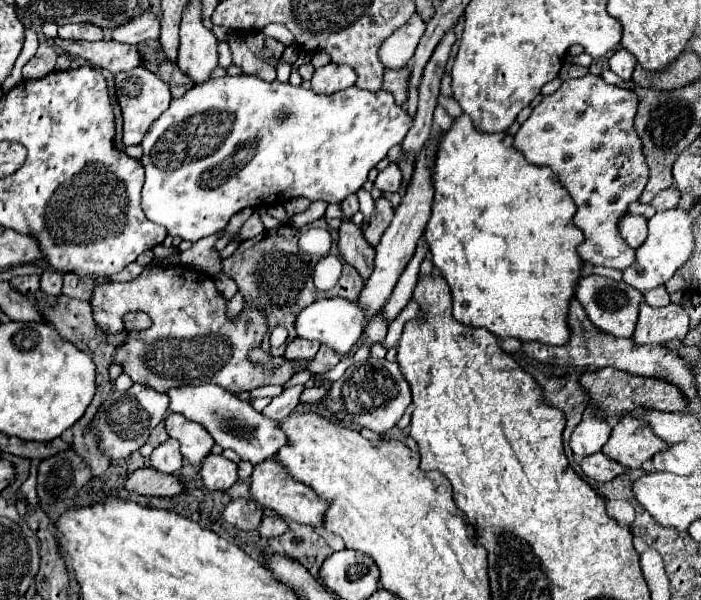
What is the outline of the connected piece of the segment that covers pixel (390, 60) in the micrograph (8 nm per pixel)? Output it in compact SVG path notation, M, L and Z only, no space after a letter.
M415 13L399 31L395 31L379 49L379 59L389 69L399 69L407 65L407 61L413 57L427 23L421 19L419 13Z

